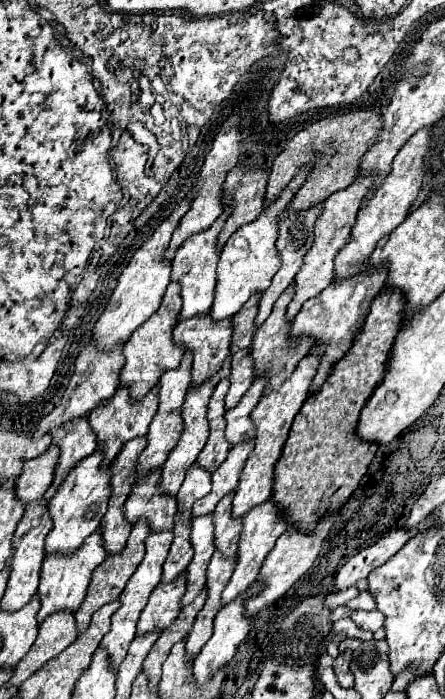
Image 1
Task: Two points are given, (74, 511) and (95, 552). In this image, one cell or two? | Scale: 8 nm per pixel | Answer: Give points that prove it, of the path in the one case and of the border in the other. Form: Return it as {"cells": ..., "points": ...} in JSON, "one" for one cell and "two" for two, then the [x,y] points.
{"cells":"two","points":[[46,554],[54,552],[73,553],[75,549],[79,549],[89,535],[92,535],[101,526]]}

